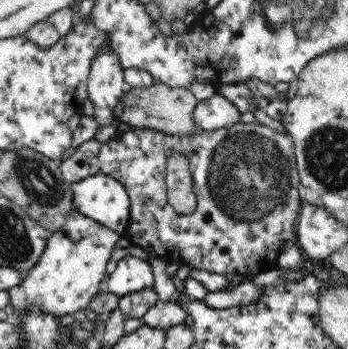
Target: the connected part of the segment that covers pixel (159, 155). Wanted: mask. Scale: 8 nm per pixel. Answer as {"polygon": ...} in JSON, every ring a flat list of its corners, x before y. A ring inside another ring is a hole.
{"polygon":[[237,121,231,127,201,130,185,136,168,135,146,126,131,126,127,132,102,143,99,148,99,172,113,176,127,191,130,216,124,236,133,245,143,248,171,268,181,262,215,274,256,275,278,268,278,257,283,246,288,241,296,243,295,226,304,201,300,199,300,177,293,145,294,142,285,134,257,121],[179,152,189,159,193,191,197,195,196,210,189,215,175,212,166,194,166,161,168,156]]}

